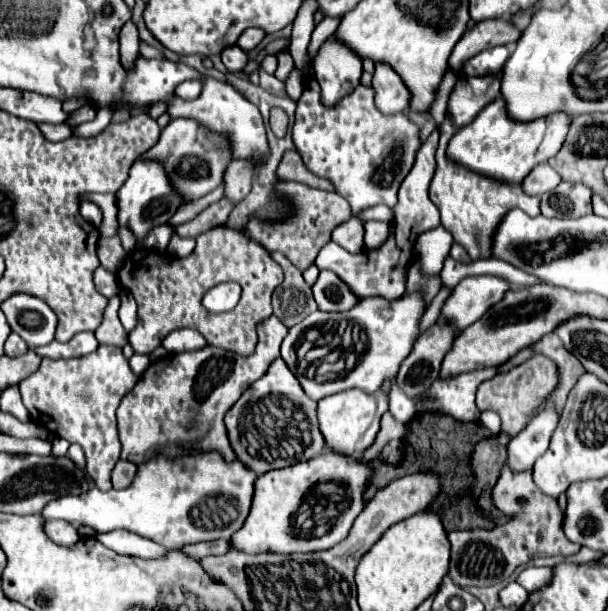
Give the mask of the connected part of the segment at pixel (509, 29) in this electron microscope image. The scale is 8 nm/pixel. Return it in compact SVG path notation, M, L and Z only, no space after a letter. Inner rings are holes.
M486 19L476 23L470 31L464 33L464 37L458 41L450 55L450 67L460 71L464 61L474 57L480 51L486 51L494 45L506 45L506 43L516 43L520 37L520 29L506 19Z

